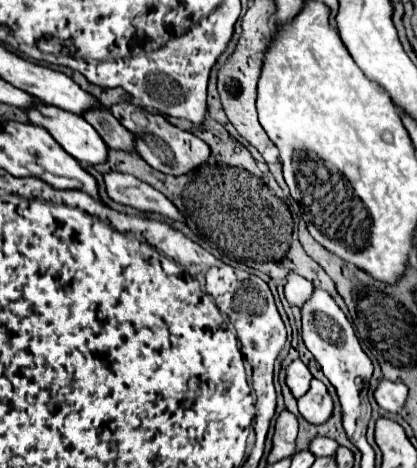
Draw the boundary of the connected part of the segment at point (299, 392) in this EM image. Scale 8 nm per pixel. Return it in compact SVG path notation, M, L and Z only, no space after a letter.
M294 360L286 372L286 384L292 390L292 396L294 398L304 396L310 388L310 382L312 382L312 374L306 368L306 364L302 360Z

